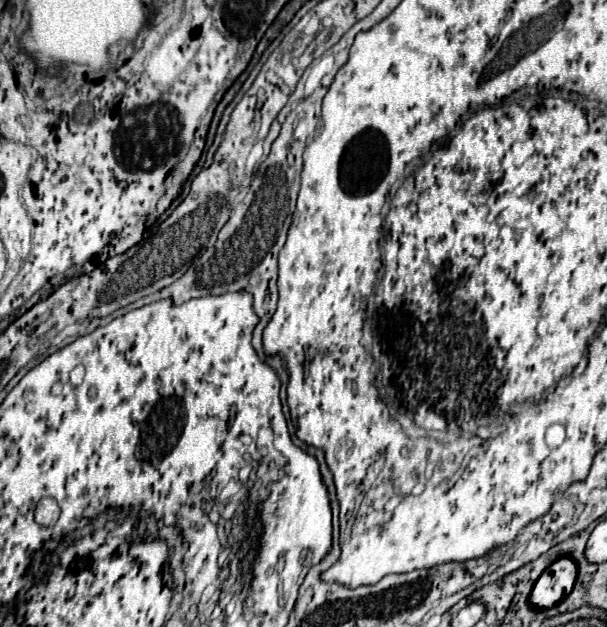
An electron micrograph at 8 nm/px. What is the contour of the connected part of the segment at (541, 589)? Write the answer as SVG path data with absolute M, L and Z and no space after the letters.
M558 559L534 583L528 603L538 611L550 609L570 595L574 581L576 581L576 563L572 563L572 559Z

